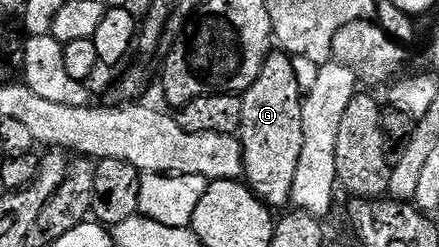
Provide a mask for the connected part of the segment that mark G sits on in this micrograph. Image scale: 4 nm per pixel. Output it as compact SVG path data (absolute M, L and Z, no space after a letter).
M270 53L259 77L243 93L243 121L239 138L243 161L249 168L244 172L243 179L253 192L260 192L260 187L265 183L264 167L269 170L269 183L277 187L273 195L264 196L263 199L270 209L285 209L291 203L291 189L295 185L293 174L295 169L299 169L299 153L303 153L302 102L303 92L295 79L292 58L284 53Z

